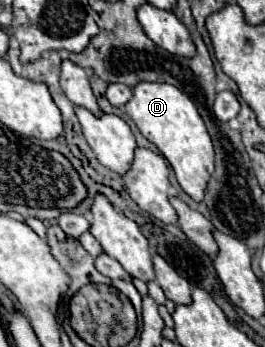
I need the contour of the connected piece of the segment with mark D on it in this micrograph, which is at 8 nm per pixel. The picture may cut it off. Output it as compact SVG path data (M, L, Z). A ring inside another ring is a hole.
M140 82L134 86L134 96L126 102L124 108L144 138L156 144L162 156L170 162L182 190L192 200L200 202L214 172L214 146L194 102L172 84Z

